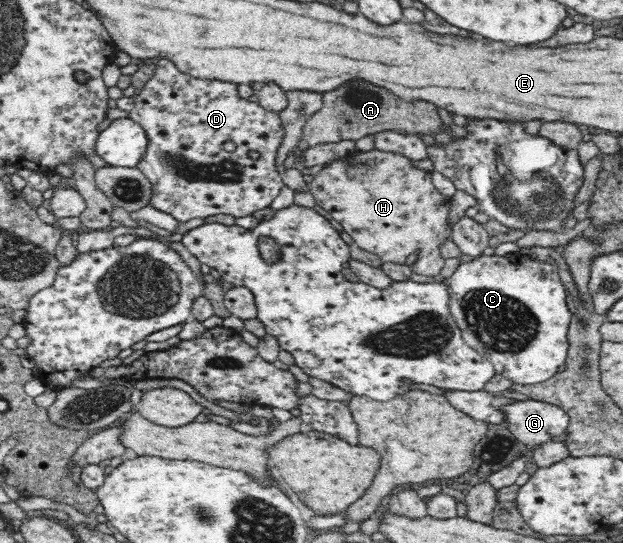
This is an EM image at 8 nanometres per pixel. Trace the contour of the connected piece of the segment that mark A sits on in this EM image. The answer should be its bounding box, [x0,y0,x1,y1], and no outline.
[296,80,442,150]

